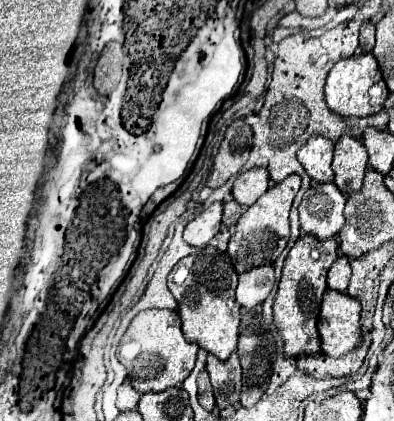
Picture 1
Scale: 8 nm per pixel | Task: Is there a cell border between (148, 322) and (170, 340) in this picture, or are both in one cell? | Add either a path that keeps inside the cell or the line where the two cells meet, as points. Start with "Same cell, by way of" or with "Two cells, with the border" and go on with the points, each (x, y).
Same cell, by way of (157, 330)

